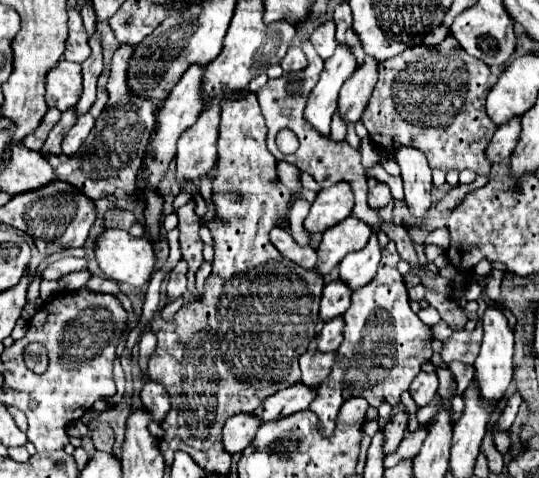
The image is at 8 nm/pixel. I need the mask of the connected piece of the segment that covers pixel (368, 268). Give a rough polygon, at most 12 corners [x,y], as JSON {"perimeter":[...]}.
{"perimeter":[[373,234],[363,250],[341,260],[339,278],[357,290],[375,278],[381,246]]}

